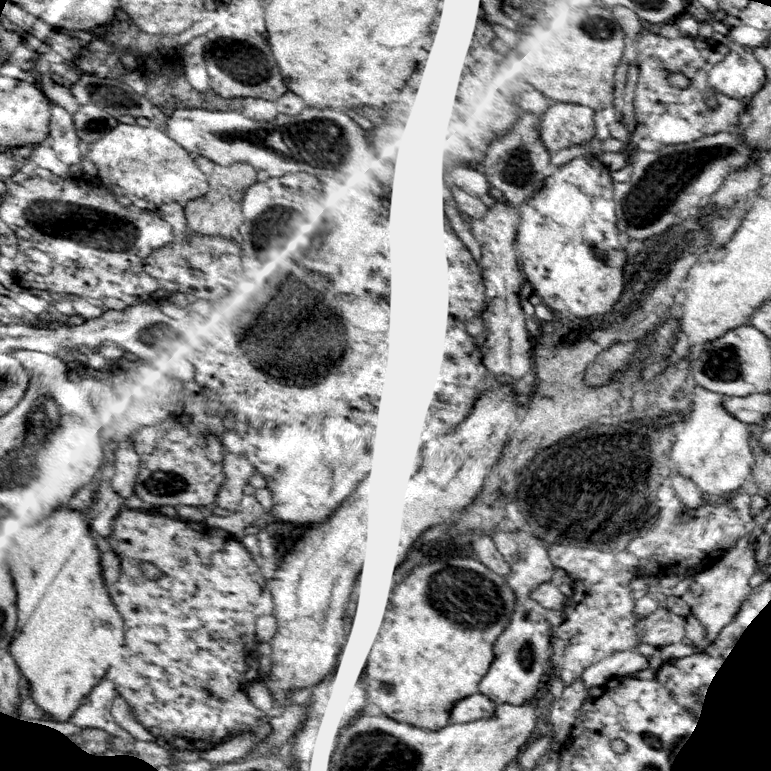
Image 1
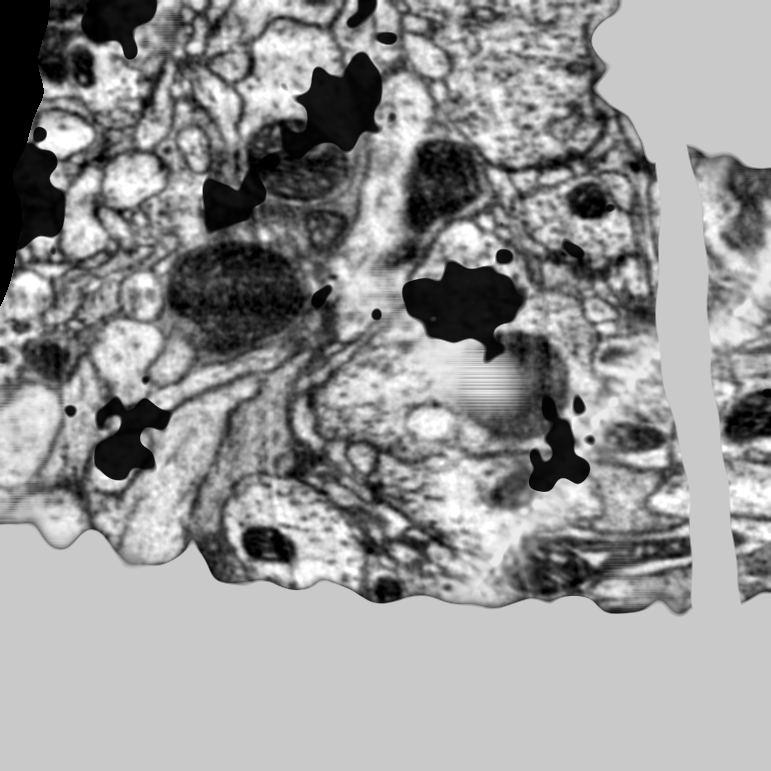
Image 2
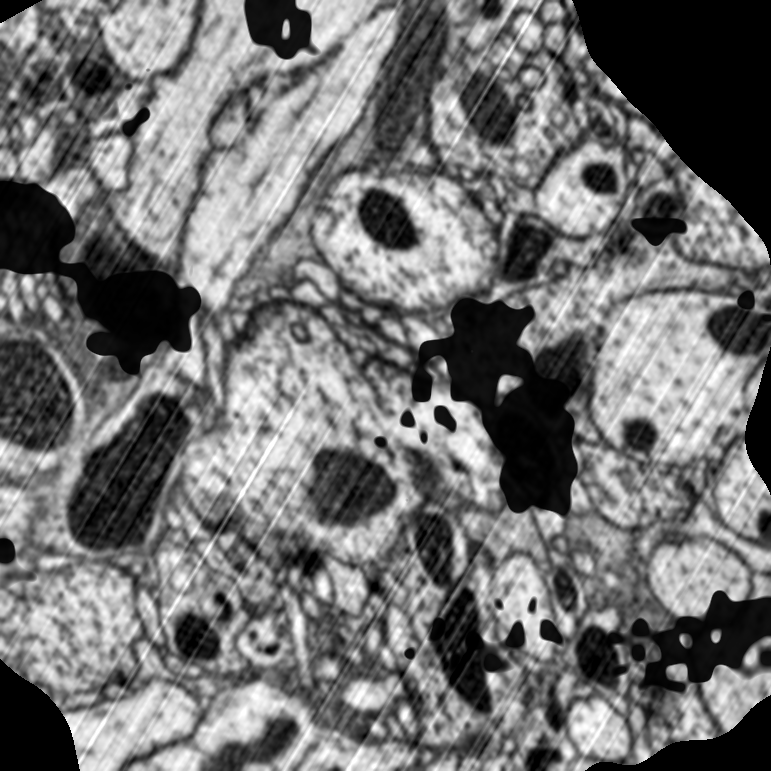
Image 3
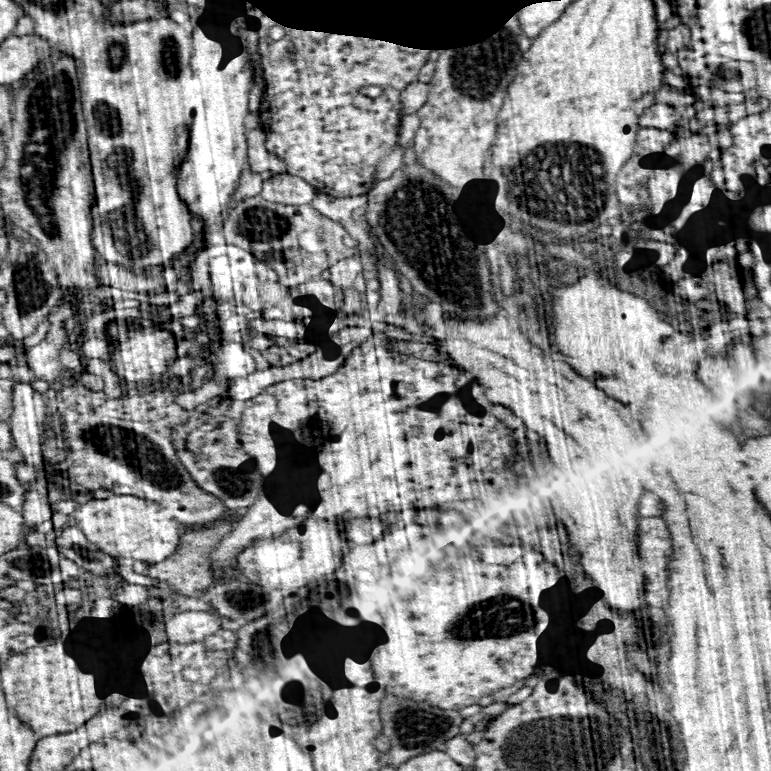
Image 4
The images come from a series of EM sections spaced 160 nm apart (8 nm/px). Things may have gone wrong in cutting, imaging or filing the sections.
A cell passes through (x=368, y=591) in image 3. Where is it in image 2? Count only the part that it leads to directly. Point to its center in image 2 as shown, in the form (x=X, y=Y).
(x=616, y=358)

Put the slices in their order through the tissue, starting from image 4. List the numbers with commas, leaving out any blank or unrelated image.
4, 3, 2, 1

